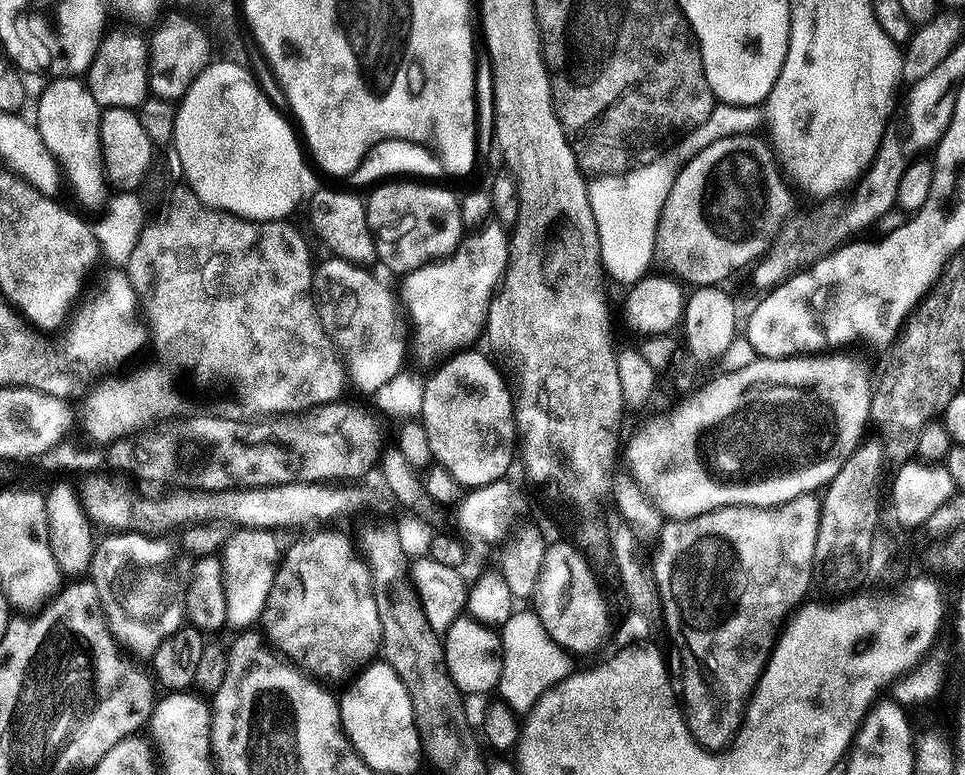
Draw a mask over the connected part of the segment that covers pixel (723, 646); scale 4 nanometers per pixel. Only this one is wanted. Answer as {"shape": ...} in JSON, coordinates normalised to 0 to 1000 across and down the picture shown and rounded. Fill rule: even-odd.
{"shape":[[[845,639],[828,640],[813,650],[805,649],[795,655],[782,655],[772,650],[758,650],[751,655],[741,655],[734,661],[736,668],[744,674],[744,705],[750,712],[746,720],[746,733],[732,733],[732,743],[725,743],[725,733],[715,733],[717,725],[709,728],[698,746],[698,777],[711,779],[713,803],[725,814],[723,841],[732,850],[730,877],[725,877],[725,890],[707,890],[707,917],[713,930],[715,947],[735,968],[749,968],[759,959],[760,950],[767,941],[775,912],[775,902],[788,871],[796,857],[796,846],[810,814],[810,806],[828,785],[831,772],[837,764],[833,748],[825,738],[842,737],[841,711],[846,698],[846,685],[850,672],[850,645]]]}

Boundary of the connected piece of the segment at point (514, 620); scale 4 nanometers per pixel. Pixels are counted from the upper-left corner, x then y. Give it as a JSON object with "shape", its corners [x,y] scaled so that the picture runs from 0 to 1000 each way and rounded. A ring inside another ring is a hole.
{"shape":[[[532,788],[531,796],[517,812],[520,839],[519,875],[516,884],[517,902],[526,908],[537,921],[546,921],[562,901],[566,890],[570,890],[580,877],[587,876],[594,866],[594,848],[584,840],[574,823],[562,808],[554,788]]]}

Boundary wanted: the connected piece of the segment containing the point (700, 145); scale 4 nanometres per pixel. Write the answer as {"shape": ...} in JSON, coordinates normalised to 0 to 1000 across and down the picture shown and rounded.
{"shape":[[[743,133],[736,152],[732,152],[727,163],[723,163],[718,170],[708,172],[699,182],[702,186],[697,196],[692,196],[673,212],[660,210],[635,226],[617,228],[610,236],[609,254],[620,299],[622,339],[633,360],[635,356],[646,369],[654,369],[661,365],[663,357],[673,350],[672,334],[677,334],[680,319],[681,281],[694,250],[694,240],[701,232],[705,213],[749,175],[778,172],[782,166],[779,164],[783,159],[787,161],[789,155],[789,146],[782,138]]]}

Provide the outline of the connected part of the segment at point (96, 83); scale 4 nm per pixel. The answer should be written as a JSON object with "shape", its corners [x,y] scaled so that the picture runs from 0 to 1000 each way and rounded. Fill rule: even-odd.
{"shape":[[[113,40],[105,52],[89,94],[89,107],[93,121],[104,133],[105,141],[144,141],[154,128],[153,112],[153,52],[141,41]]]}

